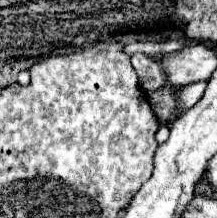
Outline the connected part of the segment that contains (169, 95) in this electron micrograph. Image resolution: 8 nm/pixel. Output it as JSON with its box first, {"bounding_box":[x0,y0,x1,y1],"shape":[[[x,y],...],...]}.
{"bounding_box":[147,87,179,125],"shape":[[[163,87],[159,91],[151,91],[147,97],[149,97],[149,105],[153,107],[153,113],[157,115],[157,121],[161,125],[167,125],[167,121],[173,115],[179,115],[177,91],[173,87]]]}

